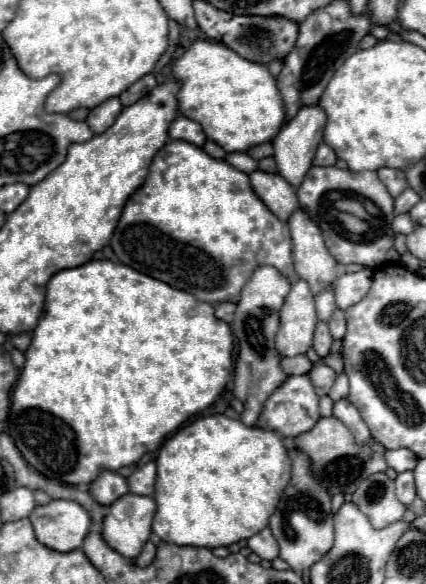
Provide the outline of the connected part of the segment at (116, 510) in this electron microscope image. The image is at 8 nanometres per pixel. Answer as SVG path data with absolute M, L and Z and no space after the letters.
M124 494L114 504L110 504L108 514L102 524L104 542L120 552L122 556L134 560L142 544L150 538L150 524L156 512L156 502L152 496Z

